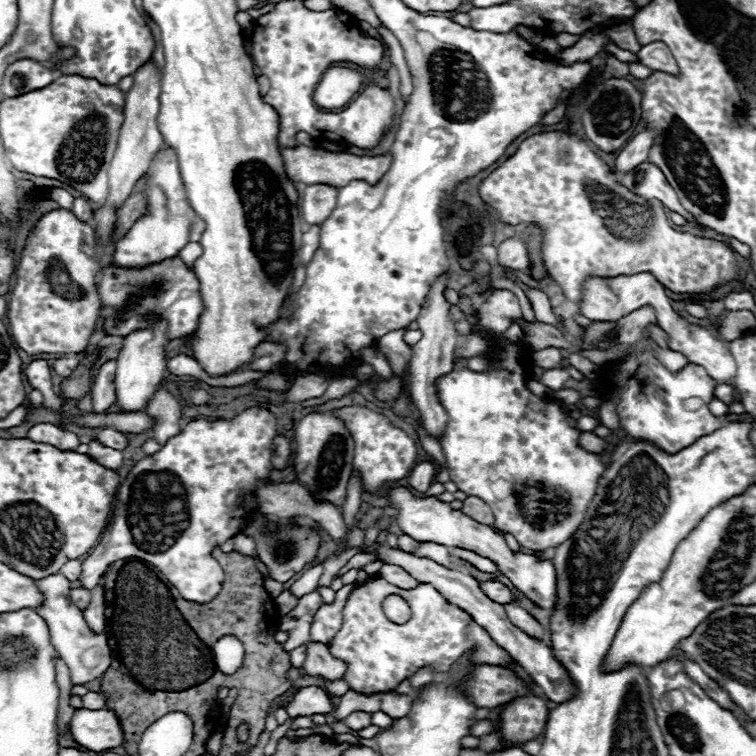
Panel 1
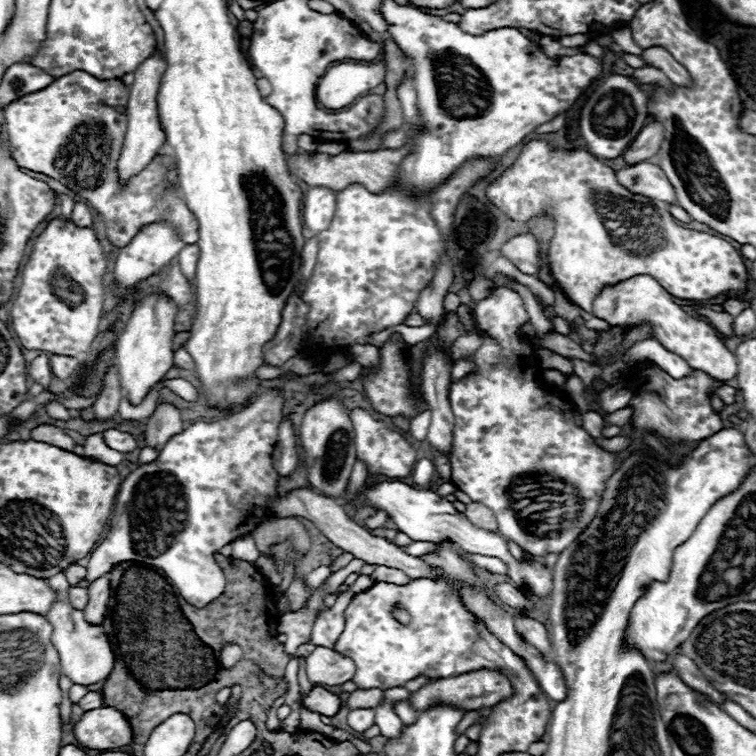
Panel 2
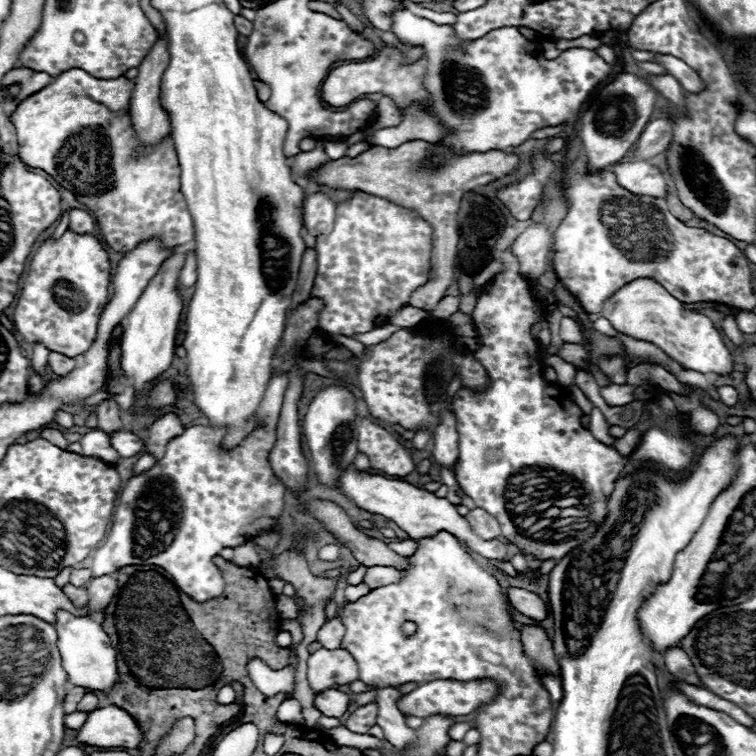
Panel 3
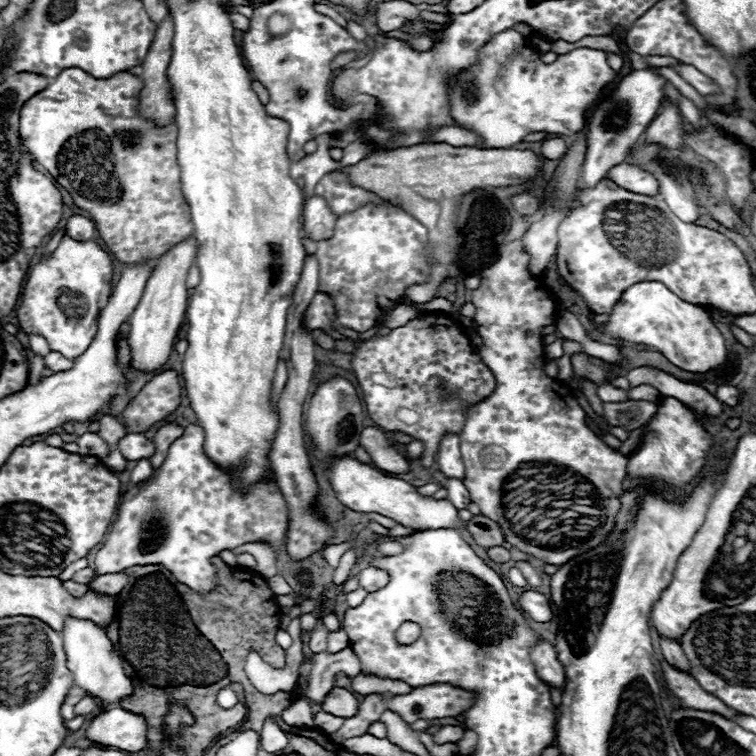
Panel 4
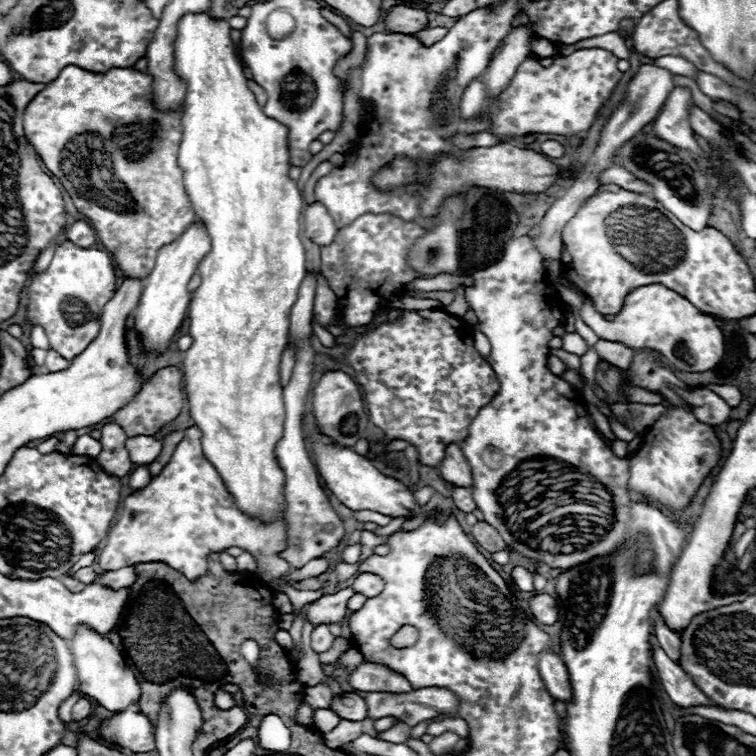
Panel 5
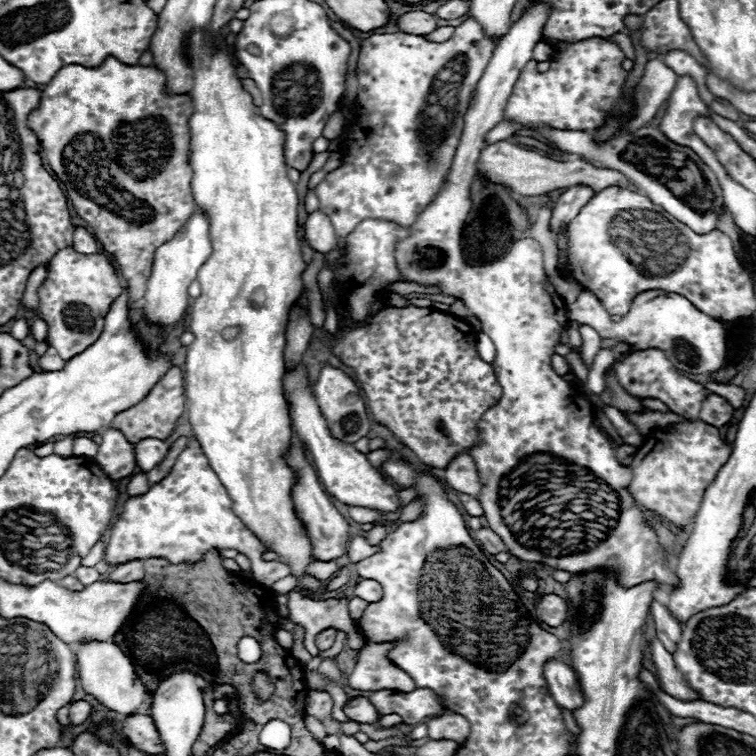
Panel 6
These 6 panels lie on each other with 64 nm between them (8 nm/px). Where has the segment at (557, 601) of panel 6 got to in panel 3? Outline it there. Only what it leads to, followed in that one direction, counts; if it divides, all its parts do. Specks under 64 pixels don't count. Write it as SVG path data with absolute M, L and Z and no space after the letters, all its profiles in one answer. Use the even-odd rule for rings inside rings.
M510 588L508 590L508 600L512 604L514 610L522 612L524 616L536 620L536 622L542 622L546 616L548 616L548 608L546 608L546 602L530 592L530 590L520 590L520 588Z

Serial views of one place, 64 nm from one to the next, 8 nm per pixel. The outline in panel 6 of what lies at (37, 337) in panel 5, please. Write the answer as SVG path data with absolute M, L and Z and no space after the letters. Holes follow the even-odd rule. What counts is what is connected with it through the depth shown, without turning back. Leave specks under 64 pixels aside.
M34 318L30 332L32 332L34 340L44 340L48 336L48 324L42 318Z

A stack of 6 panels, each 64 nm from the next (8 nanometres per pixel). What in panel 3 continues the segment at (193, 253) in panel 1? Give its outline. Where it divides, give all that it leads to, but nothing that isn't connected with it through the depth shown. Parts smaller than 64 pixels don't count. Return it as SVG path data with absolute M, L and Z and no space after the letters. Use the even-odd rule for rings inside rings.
M188 252L186 264L184 264L184 268L182 268L180 282L182 282L184 288L190 288L190 286L196 284L196 280L198 280L198 274L196 274L196 256L194 256L194 252Z

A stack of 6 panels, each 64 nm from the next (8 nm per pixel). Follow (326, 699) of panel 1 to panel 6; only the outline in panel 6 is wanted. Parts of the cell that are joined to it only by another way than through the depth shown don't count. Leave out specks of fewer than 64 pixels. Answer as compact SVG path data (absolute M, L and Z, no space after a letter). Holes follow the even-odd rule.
M362 696L348 700L348 704L344 706L344 712L348 714L348 718L352 718L360 724L364 724L364 722L366 724L378 724L378 720L382 718L378 714L378 710L374 708L374 704L368 698L362 698Z

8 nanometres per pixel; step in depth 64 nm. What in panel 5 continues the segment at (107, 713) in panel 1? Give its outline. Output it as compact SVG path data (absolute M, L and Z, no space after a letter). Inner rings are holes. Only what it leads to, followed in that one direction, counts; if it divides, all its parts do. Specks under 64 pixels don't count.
M126 710L110 720L104 720L100 726L100 734L104 740L116 742L122 748L130 748L132 752L156 750L154 726L140 712Z

